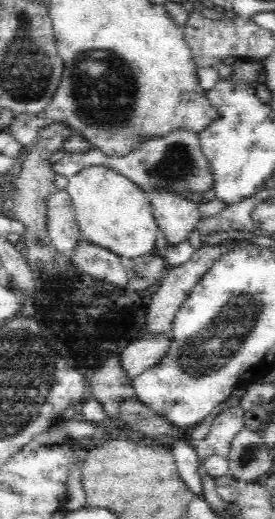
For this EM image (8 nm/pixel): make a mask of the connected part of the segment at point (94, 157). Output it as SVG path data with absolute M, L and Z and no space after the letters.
M174 131L158 139L144 141L124 156L108 156L94 148L86 152L65 152L63 157L54 163L54 171L57 175L70 179L84 168L93 165L103 165L126 176L145 193L164 191L187 197L190 194L204 194L212 190L214 184L214 173L202 152L199 135L190 131Z

